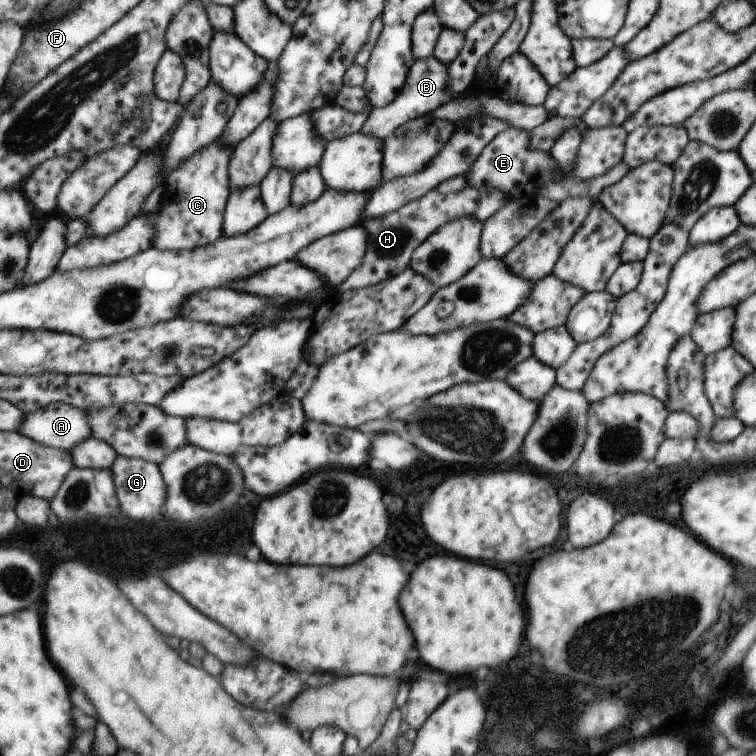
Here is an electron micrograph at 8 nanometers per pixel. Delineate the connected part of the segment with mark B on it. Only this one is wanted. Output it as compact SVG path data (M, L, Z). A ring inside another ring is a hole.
M433 55L425 58L425 60L414 60L405 78L403 89L389 105L381 108L372 107L367 120L361 126L361 134L375 136L375 138L383 140L398 126L405 124L407 120L429 114L431 110L439 108L441 104L447 104L447 102L452 101L453 98L451 98L451 94L447 90L447 82L449 82L447 65L441 64Z

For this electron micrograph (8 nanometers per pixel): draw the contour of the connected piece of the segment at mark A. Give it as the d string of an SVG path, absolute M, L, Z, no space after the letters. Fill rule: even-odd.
M63 402L31 412L17 432L35 442L68 451L93 437L89 414Z

